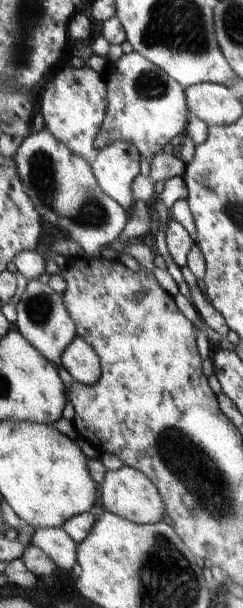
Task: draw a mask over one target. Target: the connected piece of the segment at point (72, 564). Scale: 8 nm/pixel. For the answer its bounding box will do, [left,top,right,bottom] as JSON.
[30,528,77,569]

